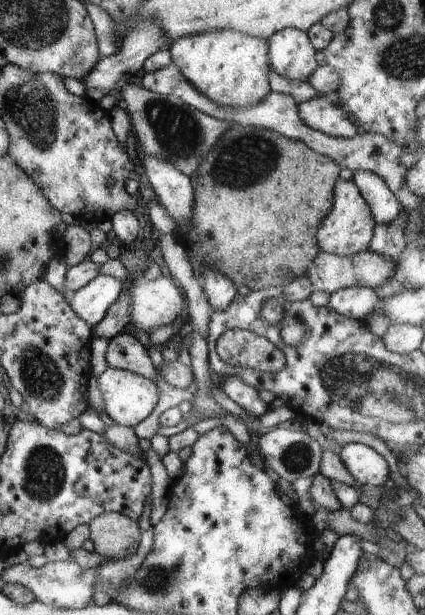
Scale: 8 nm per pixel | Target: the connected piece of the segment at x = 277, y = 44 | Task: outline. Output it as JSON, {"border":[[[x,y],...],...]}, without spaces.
{"border":[[[281,29],[269,37],[267,43],[271,69],[286,79],[308,82],[320,66],[317,51],[302,30]]]}

